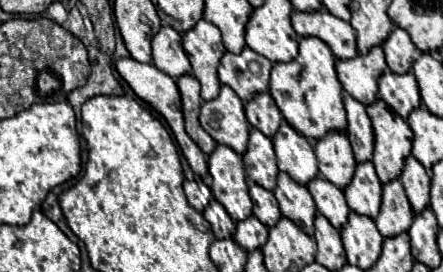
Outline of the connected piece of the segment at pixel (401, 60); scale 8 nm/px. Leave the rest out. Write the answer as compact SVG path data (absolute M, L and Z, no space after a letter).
M395 26L393 32L387 36L387 40L383 42L383 52L385 52L385 60L391 72L395 74L405 74L411 70L413 60L417 58L417 46L411 42L411 36L407 34L407 30Z

